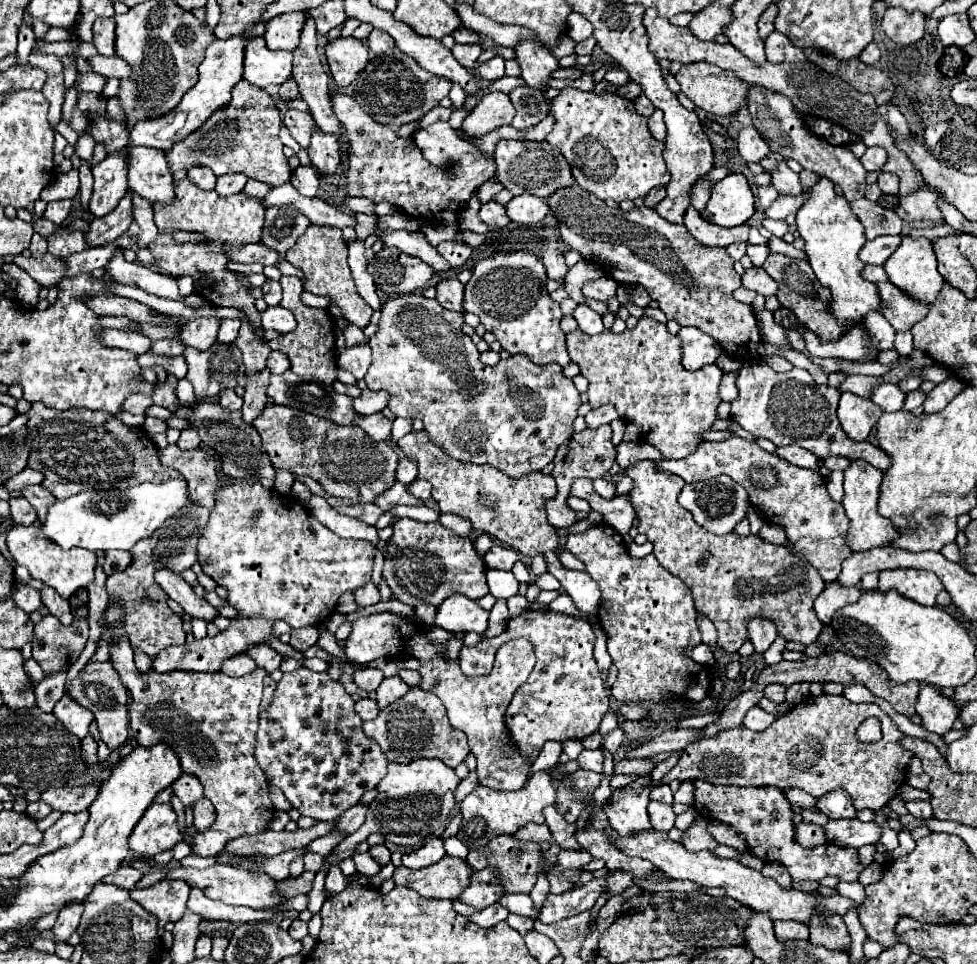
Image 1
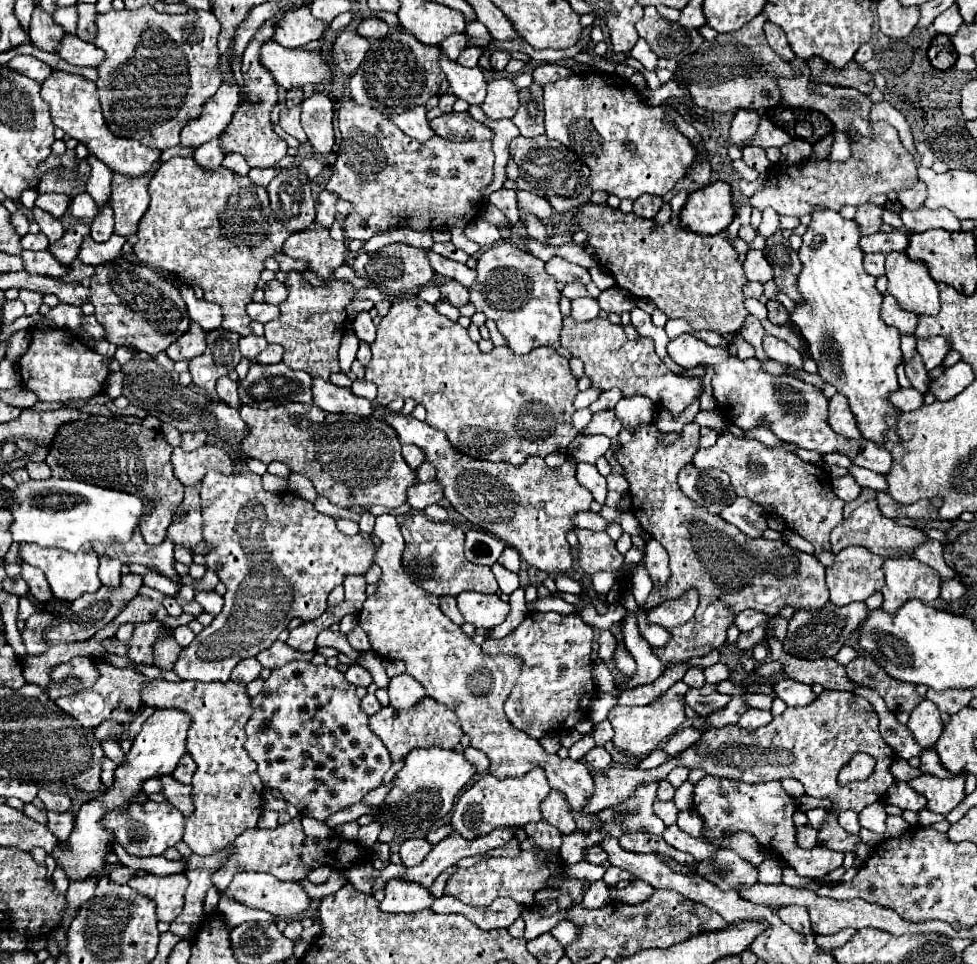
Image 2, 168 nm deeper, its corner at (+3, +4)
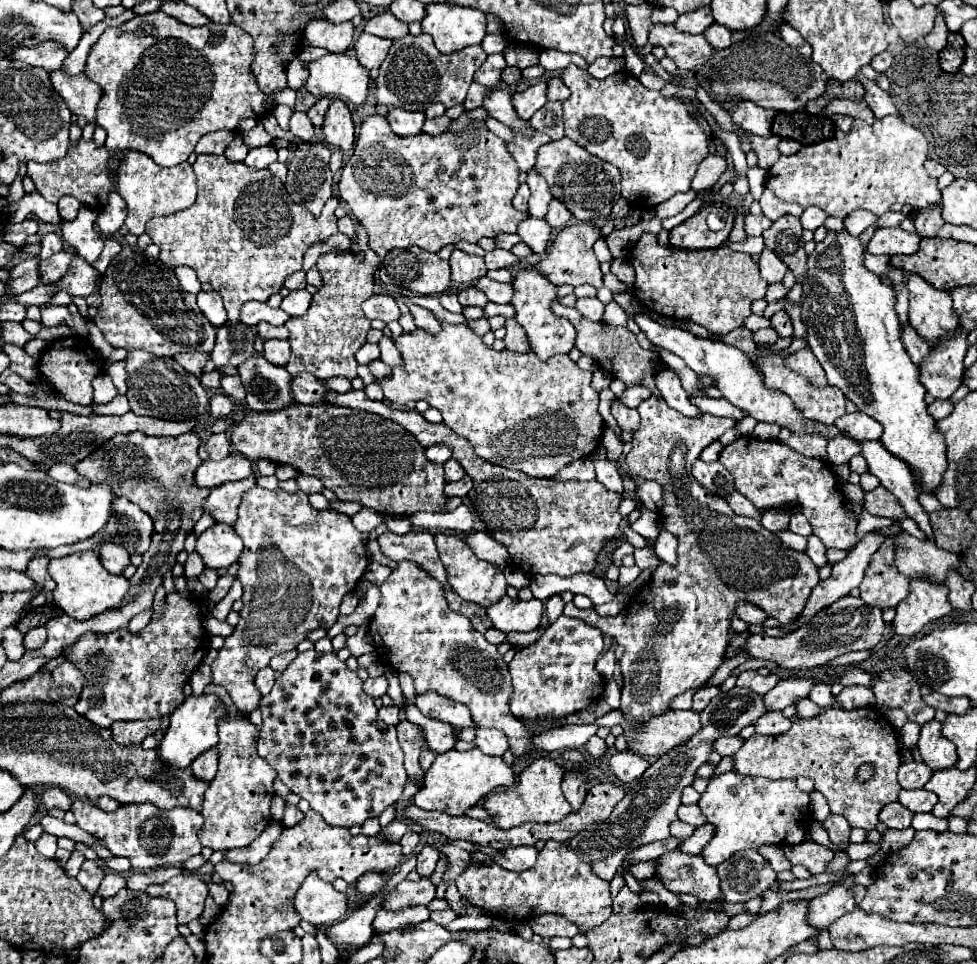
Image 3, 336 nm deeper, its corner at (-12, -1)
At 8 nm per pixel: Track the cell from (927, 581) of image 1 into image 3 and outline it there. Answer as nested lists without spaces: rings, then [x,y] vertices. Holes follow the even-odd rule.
[[[922,578],[910,580],[910,594],[896,606],[896,618],[892,622],[894,632],[900,636],[916,636],[930,622],[936,622],[950,614],[948,588],[928,584]]]

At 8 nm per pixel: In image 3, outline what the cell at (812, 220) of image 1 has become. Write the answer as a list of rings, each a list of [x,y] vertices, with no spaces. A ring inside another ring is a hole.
[[[828,232],[826,240],[816,244],[816,252],[808,256],[808,274],[804,278],[802,318],[808,330],[808,346],[822,364],[830,384],[838,386],[862,412],[870,414],[884,428],[880,438],[882,446],[906,462],[918,478],[922,494],[934,494],[942,484],[946,470],[946,444],[944,436],[936,430],[936,420],[928,414],[924,402],[924,386],[918,382],[918,366],[910,360],[900,340],[900,320],[894,310],[894,290],[880,282],[876,274],[862,266],[864,246],[858,238],[844,232]]]

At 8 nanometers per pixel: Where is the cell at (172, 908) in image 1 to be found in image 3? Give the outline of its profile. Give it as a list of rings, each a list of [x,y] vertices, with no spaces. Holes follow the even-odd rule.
[[[174,876],[164,884],[152,884],[146,890],[150,896],[170,898],[178,908],[178,924],[188,924],[198,918],[204,910],[204,900],[208,896],[206,882],[196,876]]]

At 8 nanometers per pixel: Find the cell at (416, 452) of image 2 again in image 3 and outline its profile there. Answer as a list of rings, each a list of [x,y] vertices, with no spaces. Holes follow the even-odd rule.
[[[436,444],[436,446],[428,446],[428,448],[426,448],[426,458],[428,458],[430,462],[444,464],[446,460],[450,460],[450,456],[452,456],[452,450],[450,450],[448,446]]]

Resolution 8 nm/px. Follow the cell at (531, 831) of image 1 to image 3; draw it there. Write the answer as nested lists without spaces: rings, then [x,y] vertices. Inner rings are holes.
[[[420,878],[418,882],[402,880],[396,888],[392,888],[384,898],[382,898],[382,908],[388,912],[398,912],[408,906],[426,906],[428,902],[434,900],[436,888],[430,882],[430,878]]]

